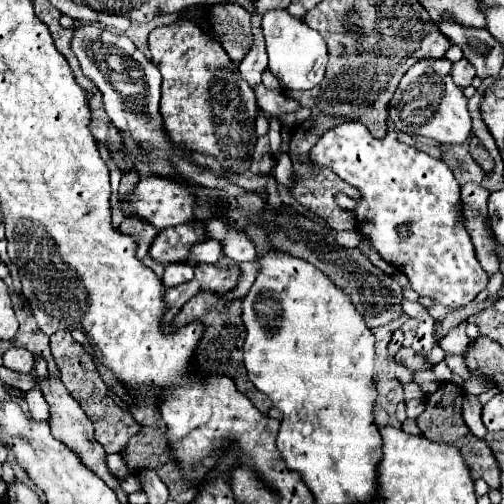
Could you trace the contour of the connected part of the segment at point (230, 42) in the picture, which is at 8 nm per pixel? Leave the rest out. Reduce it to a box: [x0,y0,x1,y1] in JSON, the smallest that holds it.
[210,2,254,62]

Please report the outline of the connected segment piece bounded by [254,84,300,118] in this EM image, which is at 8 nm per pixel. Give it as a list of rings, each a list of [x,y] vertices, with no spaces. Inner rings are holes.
[[[262,84],[254,88],[254,94],[256,94],[258,106],[262,108],[262,112],[266,112],[270,116],[276,116],[276,118],[282,118],[282,116],[286,116],[290,112],[296,112],[300,108],[300,102],[296,102],[294,98],[288,98],[280,90],[268,90]]]

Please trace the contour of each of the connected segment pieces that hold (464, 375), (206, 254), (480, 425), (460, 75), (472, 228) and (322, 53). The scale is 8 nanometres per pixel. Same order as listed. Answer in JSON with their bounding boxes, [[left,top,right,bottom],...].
[[446,354,470,380],[190,240,221,264],[462,394,486,438],[452,58,476,88],[460,182,498,276],[262,10,328,90]]

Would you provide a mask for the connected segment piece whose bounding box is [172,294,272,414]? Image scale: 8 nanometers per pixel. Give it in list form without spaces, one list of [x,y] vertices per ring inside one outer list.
[[[198,294],[198,298],[192,298],[190,302],[186,302],[186,306],[182,306],[182,310],[174,318],[172,326],[180,328],[192,320],[200,320],[206,326],[204,338],[202,338],[198,354],[196,354],[196,362],[202,368],[202,372],[230,374],[230,378],[234,380],[238,390],[242,394],[246,394],[260,412],[266,414],[268,408],[272,406],[272,402],[270,402],[270,398],[266,398],[266,394],[262,394],[254,388],[254,384],[246,378],[246,370],[242,366],[242,344],[246,338],[246,330],[242,324],[240,304],[242,304],[242,300],[226,300],[222,294]]]

